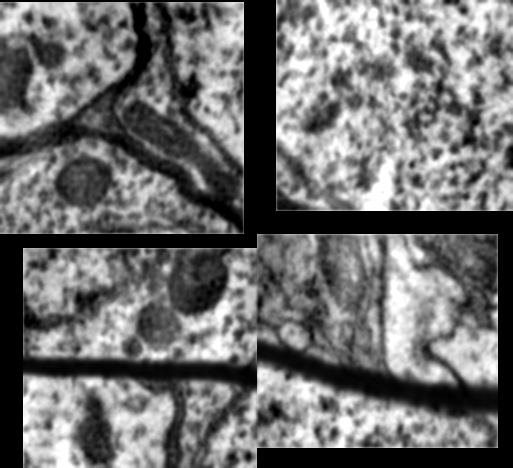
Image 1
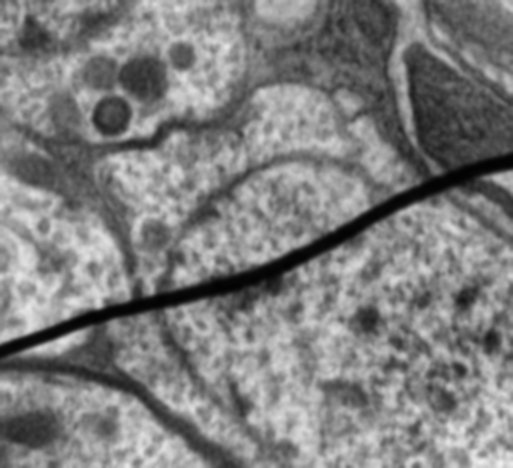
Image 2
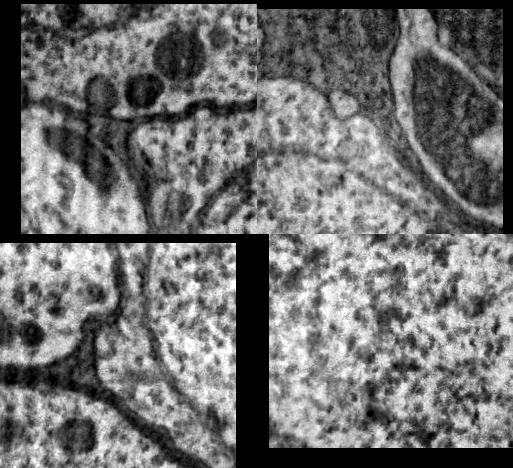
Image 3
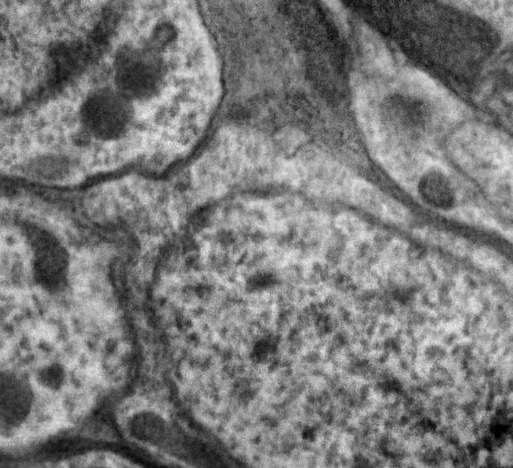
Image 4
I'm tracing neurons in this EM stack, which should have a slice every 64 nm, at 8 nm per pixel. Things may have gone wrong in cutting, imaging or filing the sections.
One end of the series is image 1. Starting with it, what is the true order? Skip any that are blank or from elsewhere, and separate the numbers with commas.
1, 4, 3, 2

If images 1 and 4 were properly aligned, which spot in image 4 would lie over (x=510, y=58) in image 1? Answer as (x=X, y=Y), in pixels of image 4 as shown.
(x=479, y=372)

